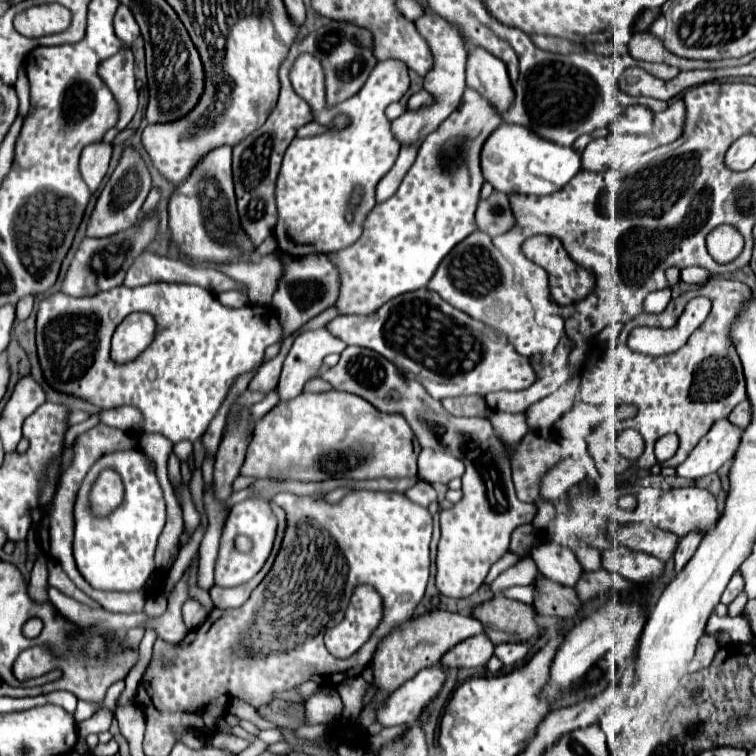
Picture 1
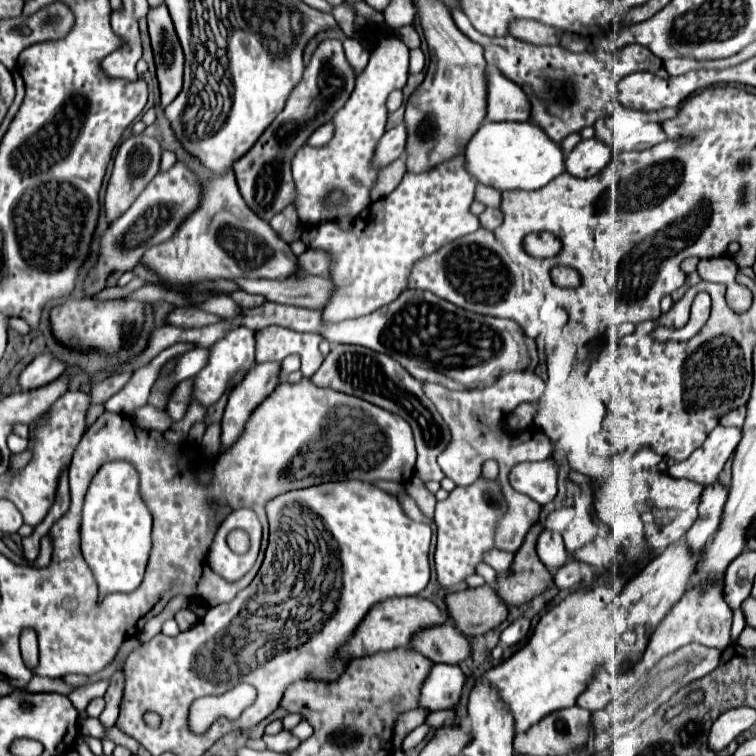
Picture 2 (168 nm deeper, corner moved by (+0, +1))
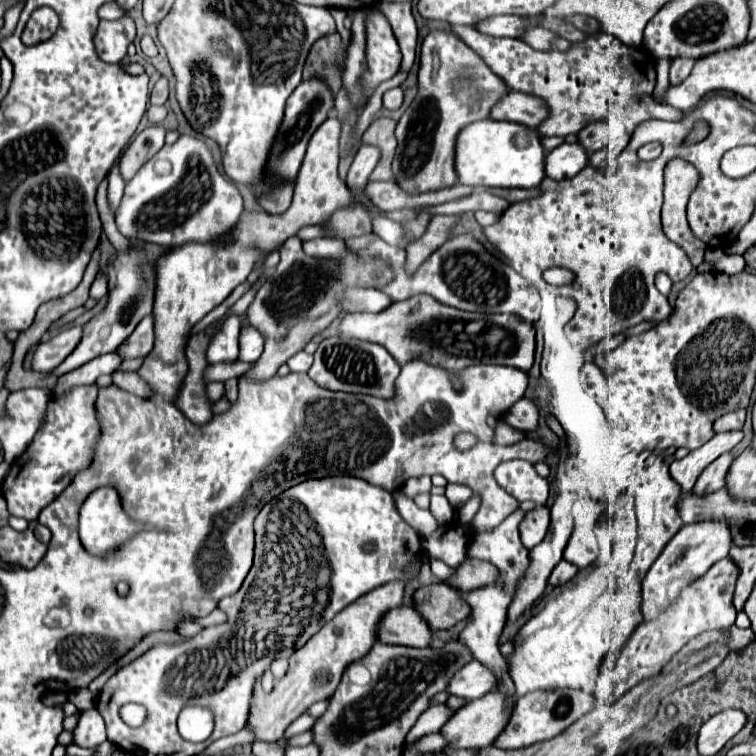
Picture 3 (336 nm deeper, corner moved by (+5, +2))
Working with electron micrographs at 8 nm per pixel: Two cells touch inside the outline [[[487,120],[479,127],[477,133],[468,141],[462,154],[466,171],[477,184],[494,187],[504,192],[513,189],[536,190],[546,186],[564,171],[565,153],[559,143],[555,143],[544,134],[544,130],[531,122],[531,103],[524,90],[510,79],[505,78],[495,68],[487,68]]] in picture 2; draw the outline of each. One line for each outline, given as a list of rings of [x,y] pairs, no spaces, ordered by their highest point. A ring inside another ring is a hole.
[[[487,68],[487,120],[531,120],[531,103],[524,90],[495,68]]]
[[[485,120],[462,152],[466,171],[477,184],[494,187],[504,192],[513,189],[536,190],[546,186],[564,171],[565,153],[559,143],[544,134],[536,123],[494,122]]]

